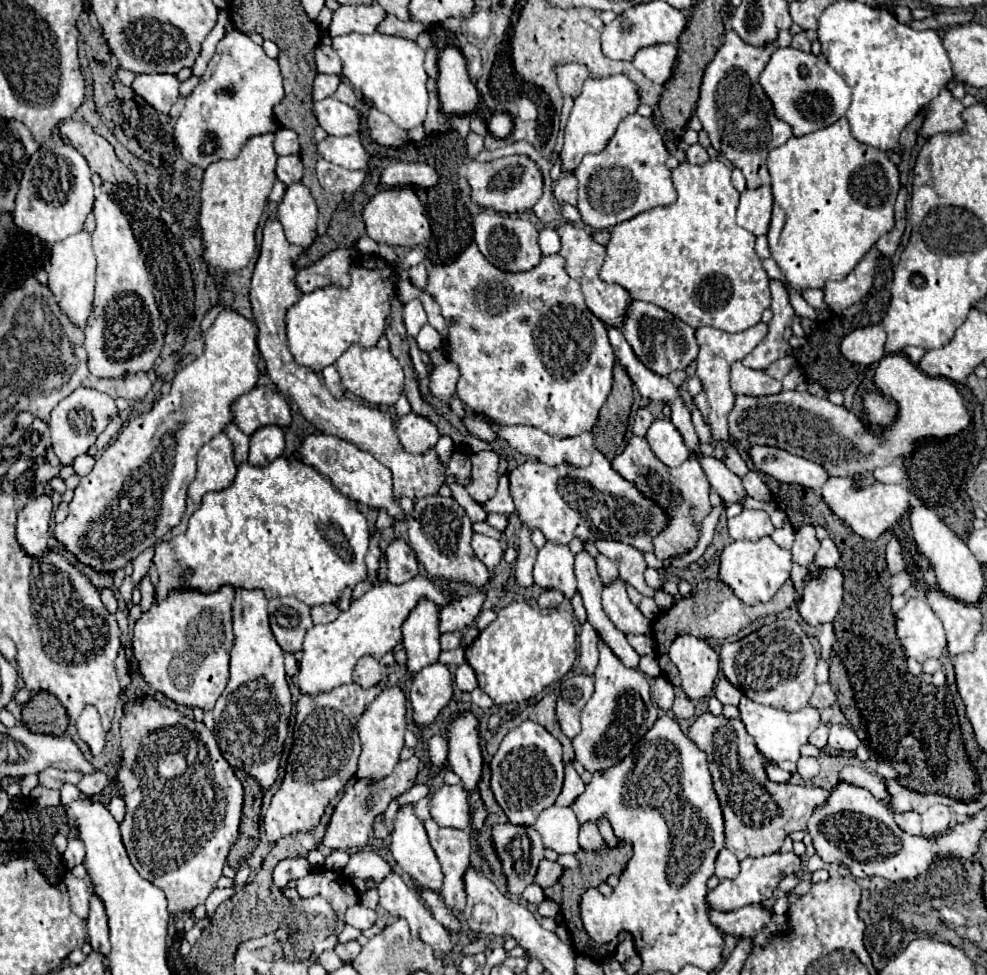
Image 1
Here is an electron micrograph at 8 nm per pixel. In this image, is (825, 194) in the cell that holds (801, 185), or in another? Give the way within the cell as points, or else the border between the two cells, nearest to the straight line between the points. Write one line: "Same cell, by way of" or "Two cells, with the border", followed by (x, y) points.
Same cell, by way of (813, 190)

